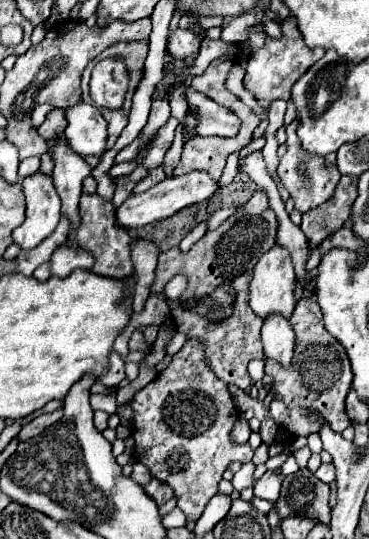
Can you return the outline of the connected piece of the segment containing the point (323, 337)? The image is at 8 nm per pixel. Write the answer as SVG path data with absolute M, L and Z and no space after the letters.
M301 299L297 303L291 317L291 327L297 335L297 349L291 367L283 367L273 359L265 361L265 375L275 379L275 395L281 395L281 399L289 407L291 429L287 431L287 437L293 439L297 435L309 435L319 431L319 425L307 419L307 411L319 411L319 415L331 425L333 431L343 431L345 427L349 427L349 417L345 415L345 395L353 379L347 353L343 345L325 329L323 313L315 299Z

